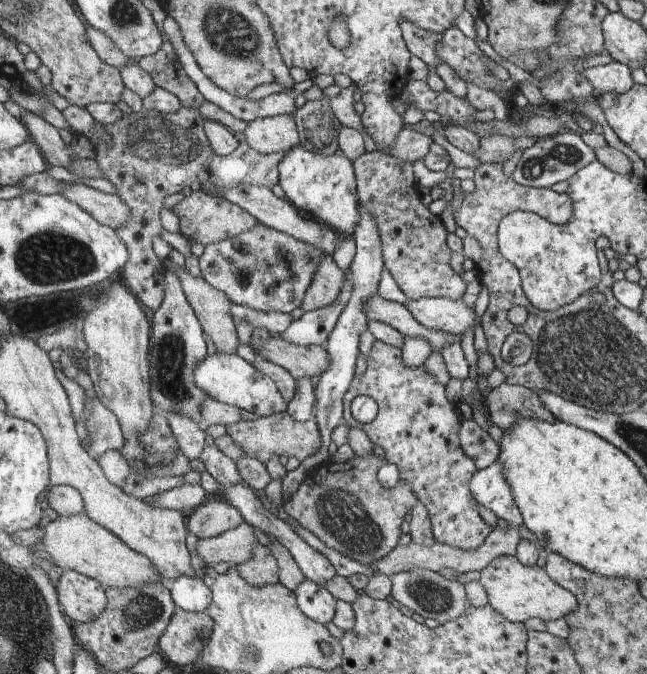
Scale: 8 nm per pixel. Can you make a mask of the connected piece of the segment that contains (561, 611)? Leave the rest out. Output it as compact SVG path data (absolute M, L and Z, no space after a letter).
M500 555L481 570L480 582L487 592L489 603L514 622L526 622L529 618L544 621L570 616L579 608L576 595L554 582L549 571L538 565L526 566L516 555Z

